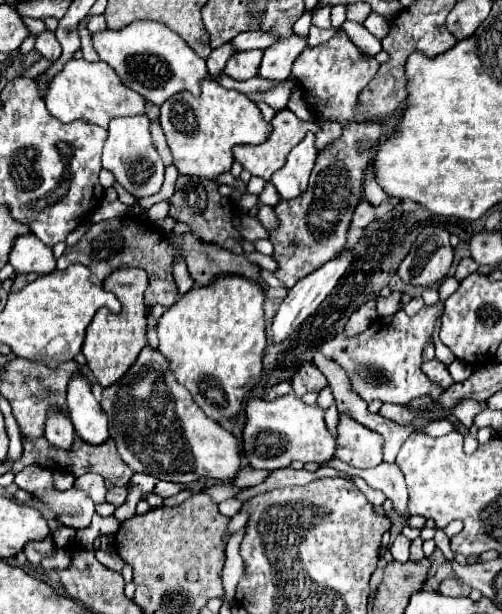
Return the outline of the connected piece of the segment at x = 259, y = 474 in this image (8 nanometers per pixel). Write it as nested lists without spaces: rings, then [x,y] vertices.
[[[248,460],[242,463],[243,466],[240,469],[235,481],[229,482],[237,487],[245,488],[255,486],[262,483],[269,475],[267,470],[255,470],[250,466],[247,466]]]

